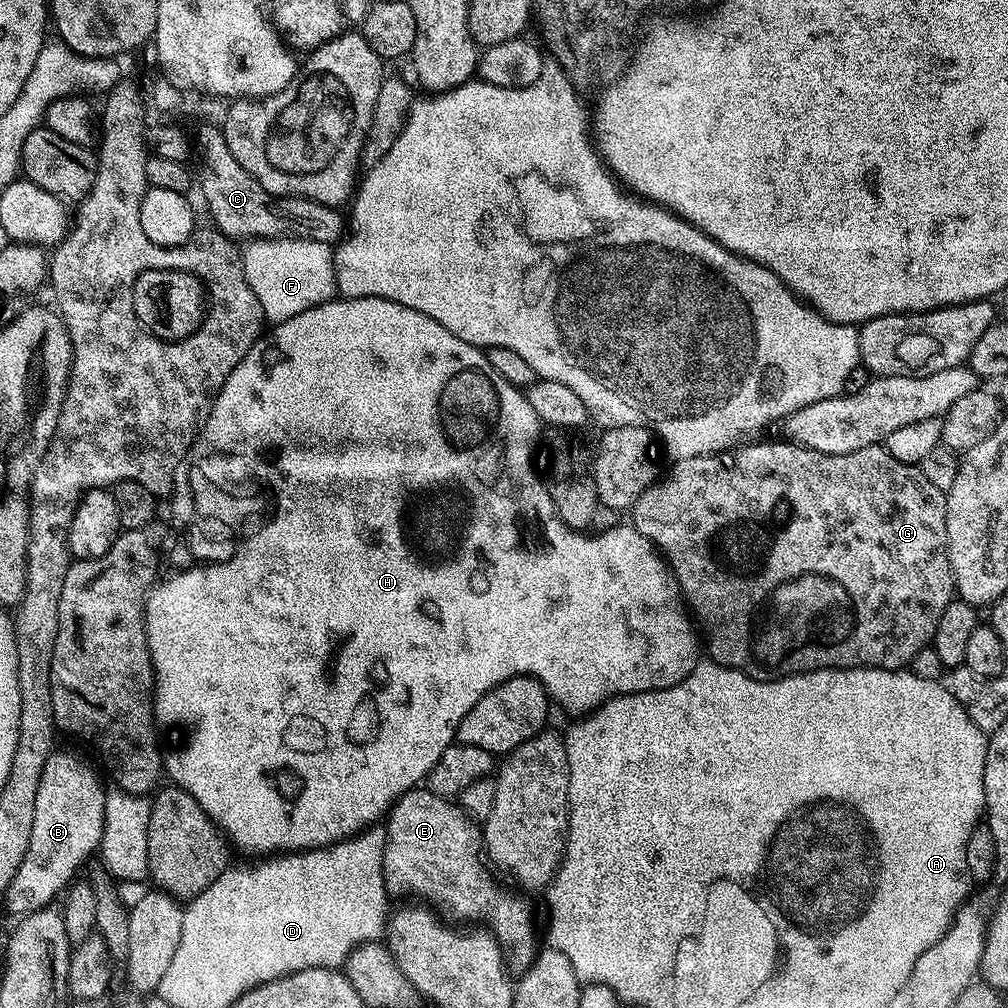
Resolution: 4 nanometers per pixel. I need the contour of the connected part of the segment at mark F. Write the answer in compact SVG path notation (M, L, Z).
M256 238L245 243L242 248L245 281L250 290L257 296L264 311L264 319L275 326L294 318L294 314L302 314L302 310L310 310L319 304L327 304L337 295L336 267L332 261L333 249L322 242L303 238Z

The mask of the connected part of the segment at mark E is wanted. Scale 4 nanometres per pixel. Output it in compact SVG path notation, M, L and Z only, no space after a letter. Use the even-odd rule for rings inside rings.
M417 786L392 805L392 810L386 817L384 891L392 898L421 896L422 899L429 900L424 902L449 921L481 920L484 923L481 925L487 926L492 935L499 940L507 971L512 974L523 974L531 968L538 951L536 932L532 929L532 916L528 913L528 904L522 897L511 896L508 892L492 896L492 876L488 873L487 867L489 868L489 865L482 851L481 829L477 821L461 810L459 803L429 792L427 787Z

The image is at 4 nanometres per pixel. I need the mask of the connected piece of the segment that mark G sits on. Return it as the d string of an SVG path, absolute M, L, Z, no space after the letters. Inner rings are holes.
M748 442L735 450L729 450L710 456L695 456L694 458L686 458L685 460L676 460L675 463L673 463L673 468L668 472L668 477L666 477L665 480L658 481L657 484L656 481L649 483L647 490L634 501L630 509L630 515L632 515L632 517L630 517L630 523L632 527L637 528L647 540L651 540L652 543L656 545L664 559L667 560L668 567L671 568L673 574L676 575L676 580L680 584L680 590L684 593L687 607L702 629L702 636L706 641L707 655L709 652L709 654L712 655L709 657L711 657L715 663L726 666L727 668L733 668L739 672L744 672L755 680L781 680L783 676L797 676L799 672L816 672L819 668L866 667L900 670L905 666L911 665L915 655L923 648L931 645L934 630L938 630L938 621L942 619L942 614L946 610L946 606L950 606L950 602L954 598L952 567L950 566L948 543L946 542L946 502L948 501L946 493L942 490L938 490L938 486L933 486L932 483L927 480L926 474L922 474L920 467L914 464L898 462L898 458L894 458L890 455L887 448L878 444L866 446L866 450L854 450L850 454L822 454L818 450L803 448L801 444L791 442L779 442L780 444L756 443L760 442Z

